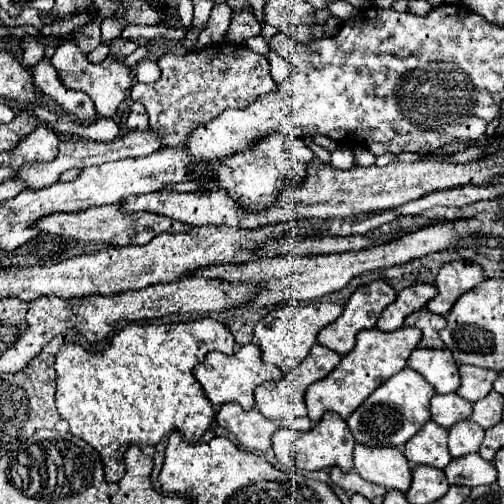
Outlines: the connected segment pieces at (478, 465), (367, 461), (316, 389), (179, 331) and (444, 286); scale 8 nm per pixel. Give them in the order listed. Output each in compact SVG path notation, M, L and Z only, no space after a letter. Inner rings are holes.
M468 454L462 458L454 458L446 468L444 474L450 484L476 488L482 484L496 482L496 468L492 462L480 458L480 454Z
M356 444L354 470L362 480L388 490L408 492L410 488L410 466L398 448L368 448Z
M408 326L390 334L380 332L378 328L360 332L356 336L356 346L352 348L352 352L342 356L340 364L326 378L314 382L306 390L308 418L312 420L312 424L318 424L326 412L336 412L342 418L348 418L382 382L386 382L390 376L398 374L406 366L406 360L420 338L420 330Z
M198 318L180 324L130 324L118 336L112 338L110 346L100 352L88 352L80 344L66 344L54 362L56 370L56 408L60 416L70 424L70 432L90 446L94 446L104 462L106 482L118 482L126 472L122 463L122 450L136 444L140 448L156 446L162 436L170 430L178 430L188 444L198 444L202 434L214 420L214 408L208 404L200 384L194 384L192 370L210 350L222 354L234 352L232 332L214 318Z
M448 262L444 268L440 268L436 276L436 288L438 296L432 298L426 308L434 314L448 316L450 308L458 300L460 294L472 290L484 280L484 270L478 264L472 262Z

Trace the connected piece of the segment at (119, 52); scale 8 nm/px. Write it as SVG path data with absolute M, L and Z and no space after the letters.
M118 36L118 38L112 40L112 58L116 58L116 56L130 56L136 48L138 48L138 44L134 40Z

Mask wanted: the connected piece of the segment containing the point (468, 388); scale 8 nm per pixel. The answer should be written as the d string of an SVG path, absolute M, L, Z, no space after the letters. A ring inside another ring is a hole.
M460 366L462 384L456 390L456 394L468 402L476 402L492 390L496 376L498 376L496 370L488 370L488 368L480 368L480 366Z

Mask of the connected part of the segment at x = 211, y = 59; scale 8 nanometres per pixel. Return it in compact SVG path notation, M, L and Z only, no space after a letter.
M220 42L186 54L162 54L158 58L162 76L152 82L136 82L130 90L134 102L142 102L150 116L150 130L162 140L162 146L178 148L186 144L190 134L202 124L214 120L226 108L244 108L259 95L276 90L270 76L270 64L264 56L242 44Z

